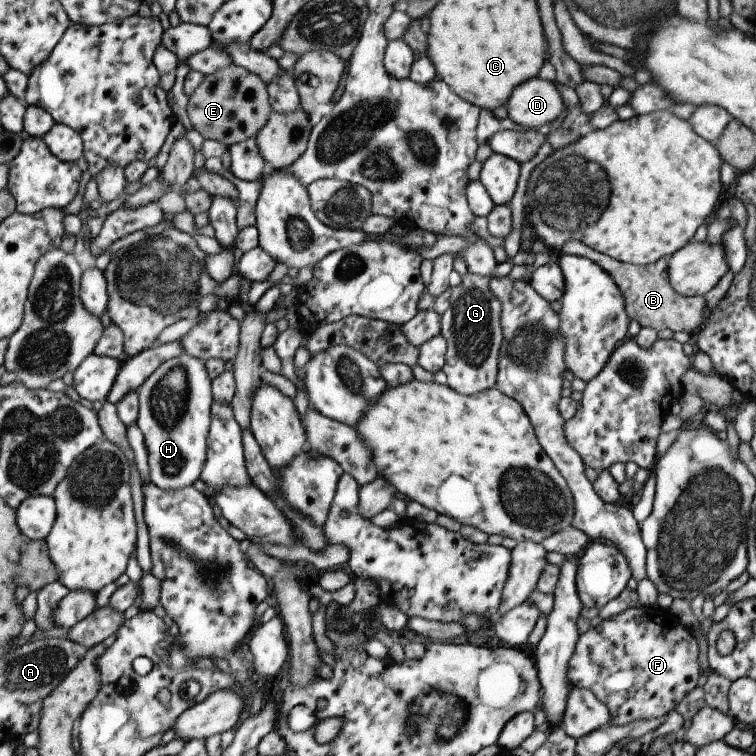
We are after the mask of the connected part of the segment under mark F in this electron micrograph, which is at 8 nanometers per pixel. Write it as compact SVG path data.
M637 606L602 620L578 636L568 660L567 678L570 686L590 690L607 707L610 716L608 724L617 726L639 719L666 716L696 686L700 666L697 641L689 628L682 626L668 609Z

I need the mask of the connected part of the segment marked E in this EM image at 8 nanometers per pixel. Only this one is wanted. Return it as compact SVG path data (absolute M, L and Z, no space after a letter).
M235 64L204 75L186 103L192 128L204 139L222 142L226 147L255 138L271 111L266 84L256 74Z

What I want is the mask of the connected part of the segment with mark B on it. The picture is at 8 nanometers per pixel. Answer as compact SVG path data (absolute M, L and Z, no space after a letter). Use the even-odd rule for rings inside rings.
M572 240L562 244L560 254L587 257L602 268L617 285L624 300L624 309L630 320L636 320L641 327L651 327L656 331L669 329L694 334L705 322L706 304L703 297L688 297L675 292L668 281L668 258L663 257L644 265L632 265L613 260L610 256L598 253L582 242Z

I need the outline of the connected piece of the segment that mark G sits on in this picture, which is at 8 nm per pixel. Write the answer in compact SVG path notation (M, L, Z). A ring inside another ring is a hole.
M468 270L460 276L459 284L451 288L449 307L440 314L440 335L446 340L441 369L451 390L460 395L474 395L494 386L502 332L500 304L489 290L488 277L474 275Z

